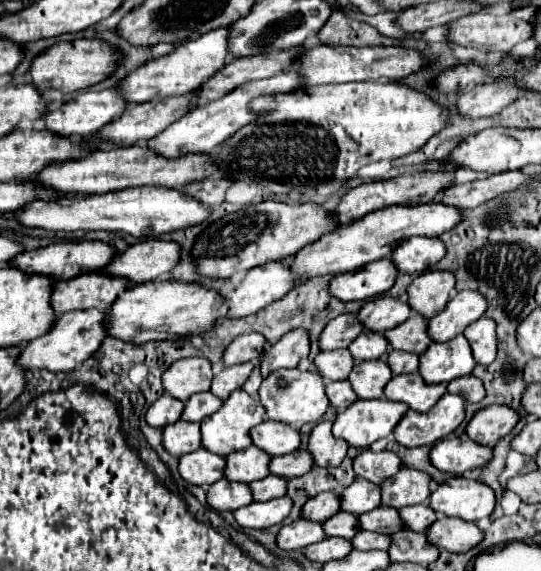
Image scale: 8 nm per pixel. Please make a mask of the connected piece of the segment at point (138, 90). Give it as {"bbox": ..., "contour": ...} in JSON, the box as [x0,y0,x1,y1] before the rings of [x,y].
{"bbox":[118,29,228,103],"contour":[[[214,29],[206,35],[200,35],[194,41],[188,41],[188,43],[176,47],[172,53],[152,59],[146,65],[138,67],[118,87],[128,97],[126,101],[130,101],[130,103],[142,103],[142,101],[150,101],[154,97],[174,97],[174,95],[192,93],[192,91],[198,91],[212,75],[216,75],[224,67],[226,55],[228,55],[226,29]]]}

